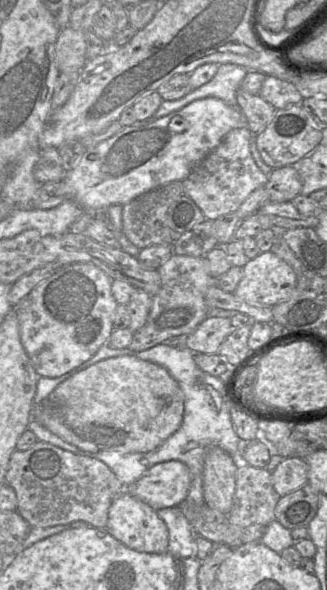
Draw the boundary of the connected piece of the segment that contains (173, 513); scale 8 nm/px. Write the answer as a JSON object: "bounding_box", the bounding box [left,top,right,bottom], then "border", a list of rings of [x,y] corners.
{"bounding_box":[156,506,196,559],"border":[[[176,506],[156,511],[169,531],[168,552],[180,559],[196,557],[195,532],[182,510]]]}

